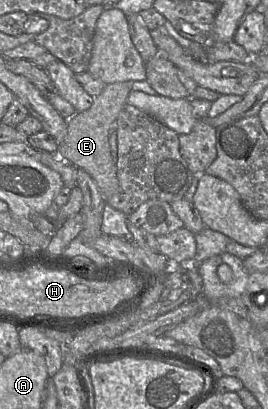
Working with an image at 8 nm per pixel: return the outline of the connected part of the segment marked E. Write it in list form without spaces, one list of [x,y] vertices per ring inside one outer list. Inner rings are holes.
[[[115,82],[107,84],[97,97],[92,106],[85,111],[77,112],[67,120],[67,134],[58,145],[58,154],[77,168],[87,171],[96,183],[104,200],[121,191],[110,152],[109,130],[127,103],[127,98],[132,91],[132,82]]]

